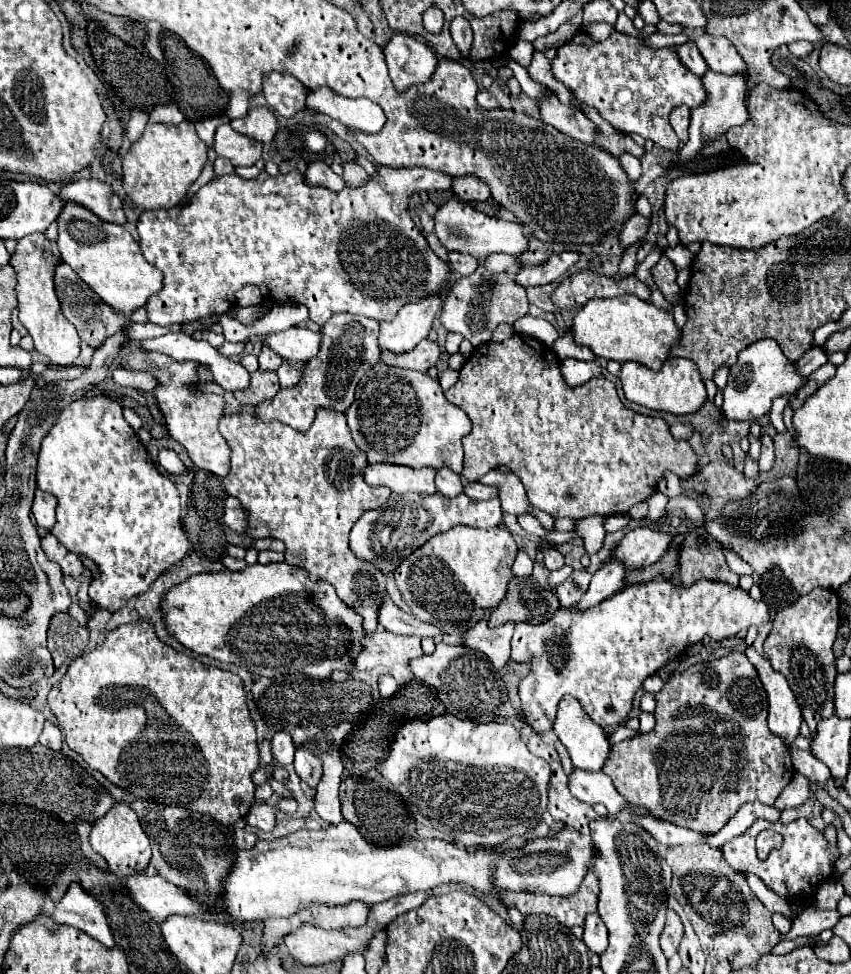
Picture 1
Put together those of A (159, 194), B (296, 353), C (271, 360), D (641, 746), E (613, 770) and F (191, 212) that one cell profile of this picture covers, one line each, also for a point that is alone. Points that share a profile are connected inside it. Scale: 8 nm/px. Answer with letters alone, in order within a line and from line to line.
A
B
C
D E
F

